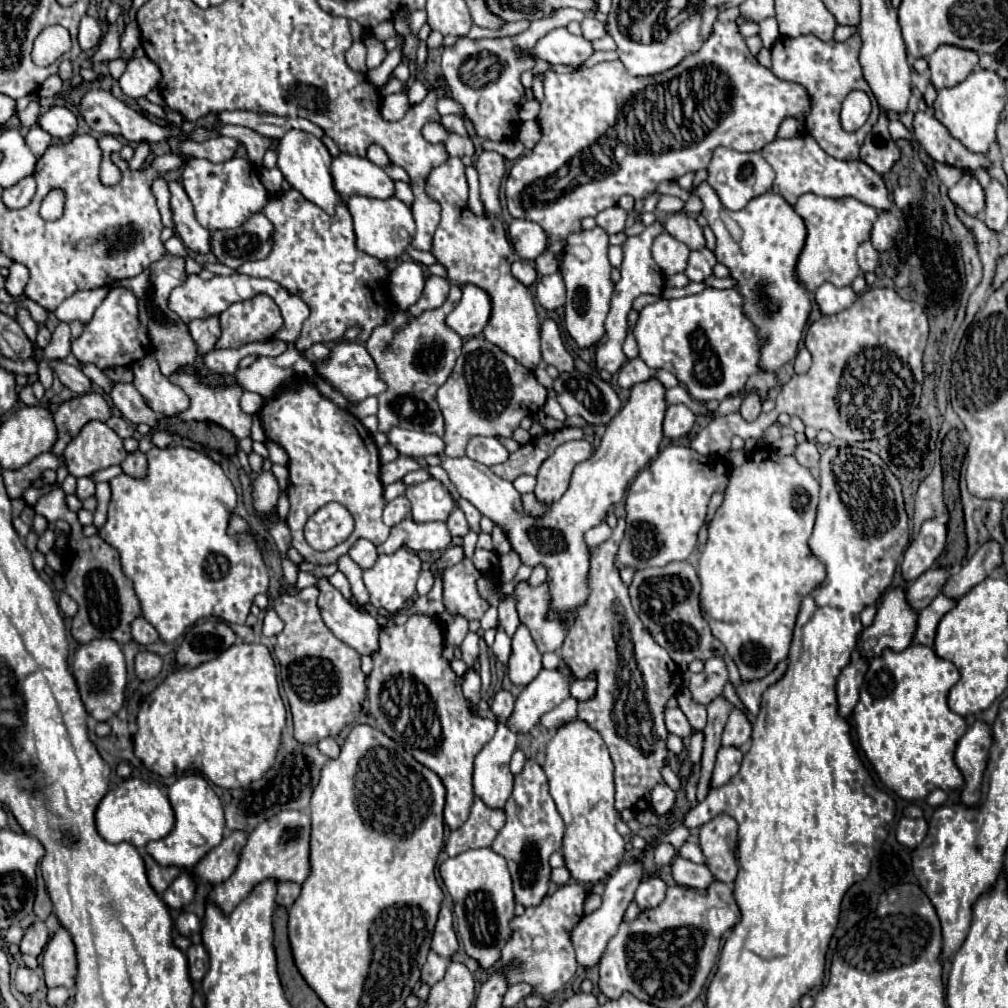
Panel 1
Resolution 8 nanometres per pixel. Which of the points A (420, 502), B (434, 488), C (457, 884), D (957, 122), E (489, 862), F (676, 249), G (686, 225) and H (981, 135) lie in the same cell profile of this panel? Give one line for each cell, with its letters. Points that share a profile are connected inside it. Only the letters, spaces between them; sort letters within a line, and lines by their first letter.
A B
C E
D H
F
G

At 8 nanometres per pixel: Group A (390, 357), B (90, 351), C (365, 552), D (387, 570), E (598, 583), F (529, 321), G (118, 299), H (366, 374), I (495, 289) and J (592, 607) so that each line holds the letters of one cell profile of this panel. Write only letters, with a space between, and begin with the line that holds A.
A
B G
C
D
E J
F I
H

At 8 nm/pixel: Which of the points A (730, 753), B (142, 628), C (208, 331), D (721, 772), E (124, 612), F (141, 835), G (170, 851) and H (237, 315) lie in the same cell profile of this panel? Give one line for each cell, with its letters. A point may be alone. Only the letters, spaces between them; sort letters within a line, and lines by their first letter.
A D
B
C
E
F
G
H

